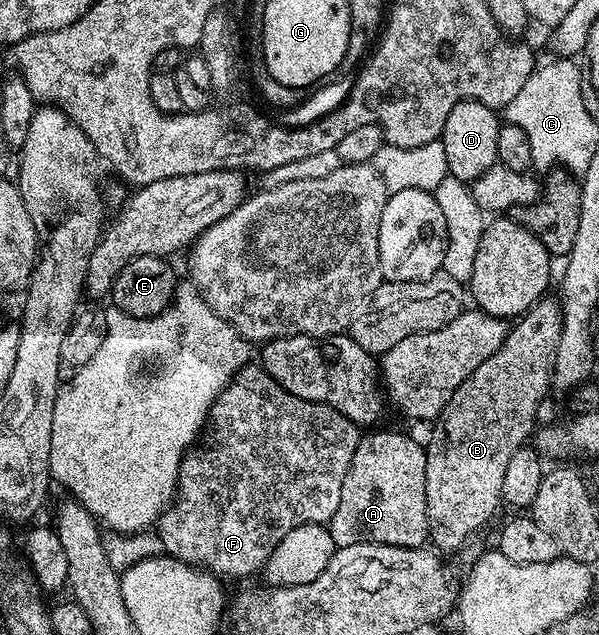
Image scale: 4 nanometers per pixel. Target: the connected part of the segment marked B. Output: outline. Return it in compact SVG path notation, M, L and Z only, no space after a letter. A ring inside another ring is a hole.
M545 295L521 313L509 328L502 347L474 371L454 391L450 403L440 412L431 426L432 438L426 441L426 515L428 535L437 550L460 549L475 529L480 529L502 505L502 481L507 464L514 453L526 445L537 428L536 412L540 400L554 385L554 370L558 355L558 339L562 339L562 311L555 296Z

